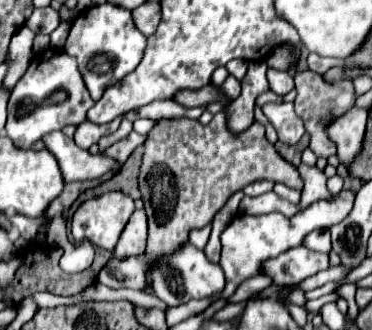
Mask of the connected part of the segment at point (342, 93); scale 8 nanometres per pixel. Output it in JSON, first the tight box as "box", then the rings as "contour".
{"box":[295,71,355,157],"contour":[[[299,71],[295,75],[295,89],[297,89],[295,111],[305,121],[305,129],[311,135],[309,147],[315,151],[315,155],[323,155],[323,157],[329,157],[329,155],[337,153],[337,145],[329,139],[327,127],[329,127],[331,121],[335,121],[337,117],[341,117],[341,113],[347,113],[355,105],[353,83],[341,81],[337,85],[329,85],[329,83],[323,81],[323,77],[319,73],[313,73],[313,71],[303,71],[301,73]]]}

